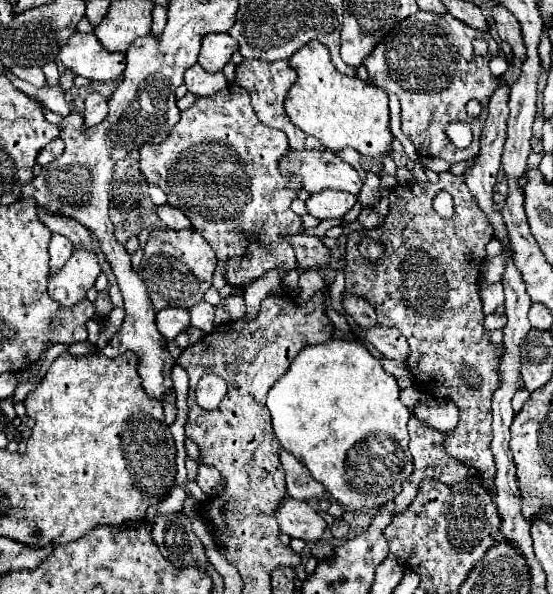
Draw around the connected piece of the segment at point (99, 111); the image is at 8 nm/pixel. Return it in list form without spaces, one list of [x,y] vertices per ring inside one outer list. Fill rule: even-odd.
[[[90,93],[84,99],[84,123],[86,125],[98,125],[106,113],[108,113],[108,103],[100,93]]]

